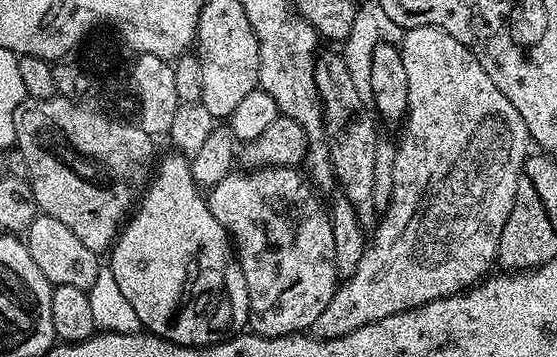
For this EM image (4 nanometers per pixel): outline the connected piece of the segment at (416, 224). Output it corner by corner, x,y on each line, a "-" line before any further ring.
412,27
404,30
399,52
401,53
401,61
405,61
405,73
409,76
409,105
407,106
407,118
401,127
404,139
398,140
395,149
392,202
386,211
382,212
381,218
374,228
367,252
361,257
361,265
357,265
357,273
346,276
346,279
340,282
333,293
333,301
329,301
329,305
325,305
325,309
321,312
321,317
317,317
317,321
313,321
310,334
314,335
316,339
345,337
345,333
353,333
373,321
393,317
397,313
420,307
429,301
448,299
450,295
457,295
469,287
476,286
492,270
490,267
496,266
501,245
501,229
505,229
505,221
509,221
509,213
513,209
513,201
517,197
519,174
523,172
523,160
529,154
529,136
525,129
525,121
521,121
521,113
517,113
517,109
513,109
513,105
509,105
509,97
505,97
505,93
501,93
501,89
497,89
497,85
493,85
489,73
485,73
485,69
481,69
481,61
477,61
477,57
473,57
473,53
469,49
465,49
465,45
461,45
461,41
449,37
449,33
445,33
445,29
437,29
436,27

